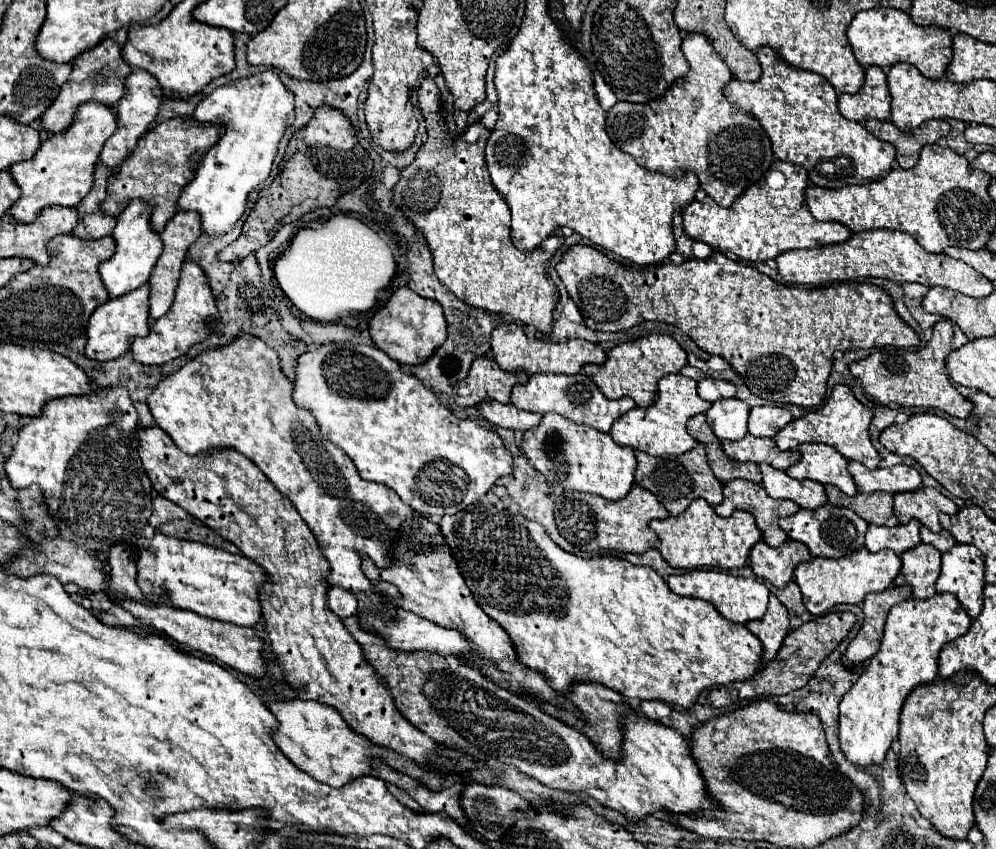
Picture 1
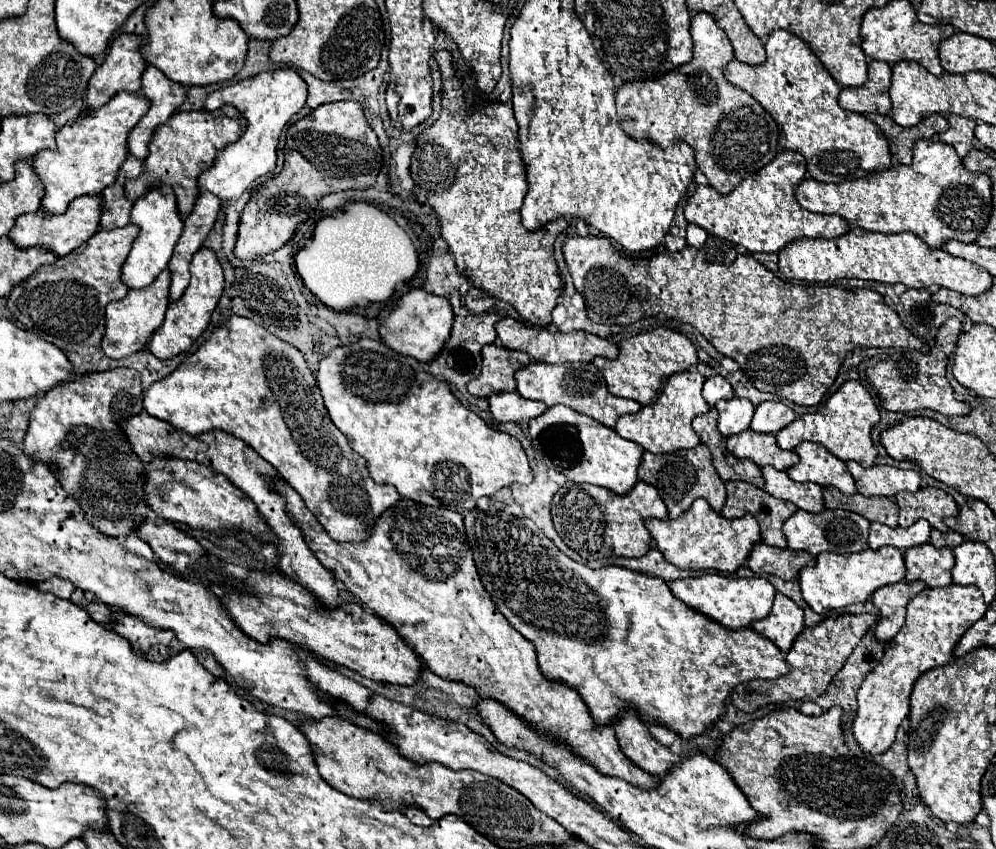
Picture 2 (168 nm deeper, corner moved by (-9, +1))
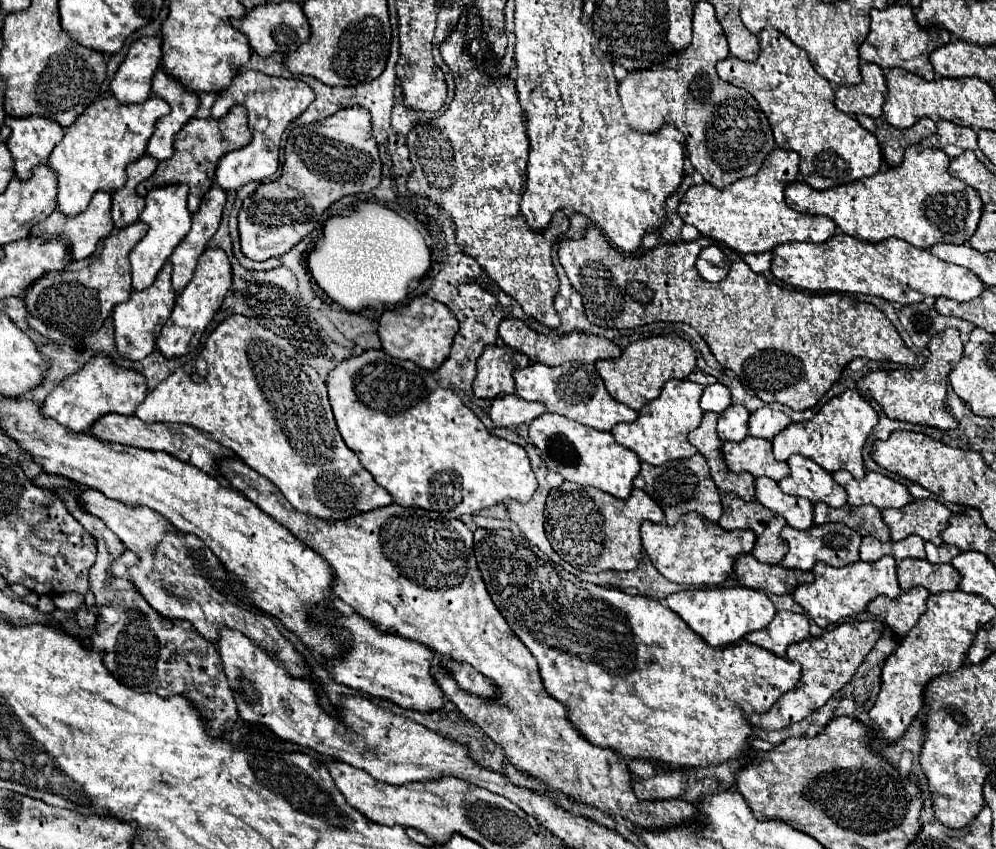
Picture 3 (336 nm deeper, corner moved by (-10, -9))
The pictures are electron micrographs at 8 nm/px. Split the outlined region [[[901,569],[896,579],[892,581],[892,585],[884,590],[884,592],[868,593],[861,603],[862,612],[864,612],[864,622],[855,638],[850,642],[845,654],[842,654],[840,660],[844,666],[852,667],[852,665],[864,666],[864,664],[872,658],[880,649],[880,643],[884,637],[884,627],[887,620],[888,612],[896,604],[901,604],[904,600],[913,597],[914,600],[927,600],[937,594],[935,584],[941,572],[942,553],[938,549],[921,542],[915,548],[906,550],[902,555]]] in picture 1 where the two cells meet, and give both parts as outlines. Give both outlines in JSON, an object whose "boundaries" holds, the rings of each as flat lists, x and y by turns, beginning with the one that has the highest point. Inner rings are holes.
{"boundaries":[[[921,542,902,555,901,569,894,586,910,586,914,600,927,600,937,594,935,584,941,572,942,553,938,549]],[[890,585,884,592,868,593,861,603,862,612,864,612,864,622,855,638,850,642,845,654,842,654,840,660,844,666,852,667,852,665,864,666,864,664,872,658,880,649,880,643,884,637,884,627,887,620,888,612,896,604,901,604,904,600,912,597,912,589,910,586,894,586]]]}

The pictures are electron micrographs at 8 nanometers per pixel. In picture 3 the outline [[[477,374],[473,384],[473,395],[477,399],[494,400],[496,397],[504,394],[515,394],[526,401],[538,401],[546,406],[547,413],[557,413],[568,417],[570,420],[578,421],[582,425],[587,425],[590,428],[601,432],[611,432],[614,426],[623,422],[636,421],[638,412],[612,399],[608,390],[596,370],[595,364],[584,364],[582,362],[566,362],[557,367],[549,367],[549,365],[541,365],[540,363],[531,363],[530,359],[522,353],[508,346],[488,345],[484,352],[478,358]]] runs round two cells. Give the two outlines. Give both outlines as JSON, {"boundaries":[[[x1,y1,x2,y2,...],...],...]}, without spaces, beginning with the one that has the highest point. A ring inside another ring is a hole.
{"boundaries":[[[488,345,478,358,473,395,477,399,494,400,504,394,515,394,513,373,531,364,530,359,508,346]],[[566,362,557,367,531,363,517,368,513,373,515,395,526,401,538,401,546,406,547,413,557,413,578,421,582,425,601,432,611,432,614,426,623,422,636,421,638,412,612,399,596,370,595,364,582,362]]]}

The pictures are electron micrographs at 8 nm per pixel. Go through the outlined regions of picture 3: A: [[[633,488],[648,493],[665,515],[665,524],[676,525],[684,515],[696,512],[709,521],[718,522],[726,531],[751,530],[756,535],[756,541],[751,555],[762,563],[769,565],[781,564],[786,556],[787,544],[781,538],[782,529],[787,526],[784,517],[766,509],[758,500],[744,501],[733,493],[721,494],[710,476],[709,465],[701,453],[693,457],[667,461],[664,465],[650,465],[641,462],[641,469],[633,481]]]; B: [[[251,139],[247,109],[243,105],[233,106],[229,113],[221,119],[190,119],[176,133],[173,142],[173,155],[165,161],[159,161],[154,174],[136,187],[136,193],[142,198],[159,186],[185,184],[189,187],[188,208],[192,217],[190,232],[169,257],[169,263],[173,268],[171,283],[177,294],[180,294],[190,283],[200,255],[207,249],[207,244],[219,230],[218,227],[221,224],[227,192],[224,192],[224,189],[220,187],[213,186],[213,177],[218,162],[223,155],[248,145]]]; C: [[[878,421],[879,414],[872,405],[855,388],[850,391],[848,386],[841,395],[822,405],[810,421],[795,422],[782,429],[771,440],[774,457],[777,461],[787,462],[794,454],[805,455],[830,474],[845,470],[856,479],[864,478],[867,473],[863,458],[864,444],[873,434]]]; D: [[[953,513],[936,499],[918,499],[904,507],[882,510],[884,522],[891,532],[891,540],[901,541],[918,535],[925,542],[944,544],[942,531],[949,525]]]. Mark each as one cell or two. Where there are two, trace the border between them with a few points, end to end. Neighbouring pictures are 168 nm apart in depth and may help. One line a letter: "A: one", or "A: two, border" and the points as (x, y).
A: two, border (721, 494), (722, 511), (718, 521)
B: two, border (213, 186), (203, 195), (197, 210), (191, 214)
C: one
D: one

